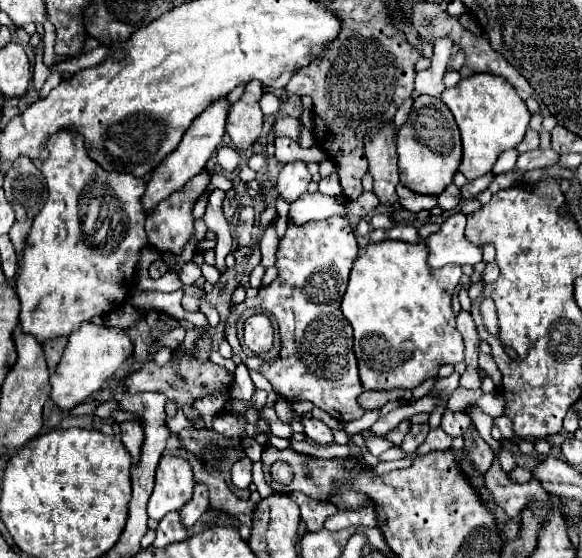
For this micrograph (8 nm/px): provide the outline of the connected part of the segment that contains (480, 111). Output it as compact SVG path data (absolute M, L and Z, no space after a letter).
M476 73L462 79L458 85L444 89L442 101L452 111L462 133L462 163L458 171L468 181L490 173L498 155L506 149L514 149L522 141L530 121L530 111L516 89L504 77L492 73Z

